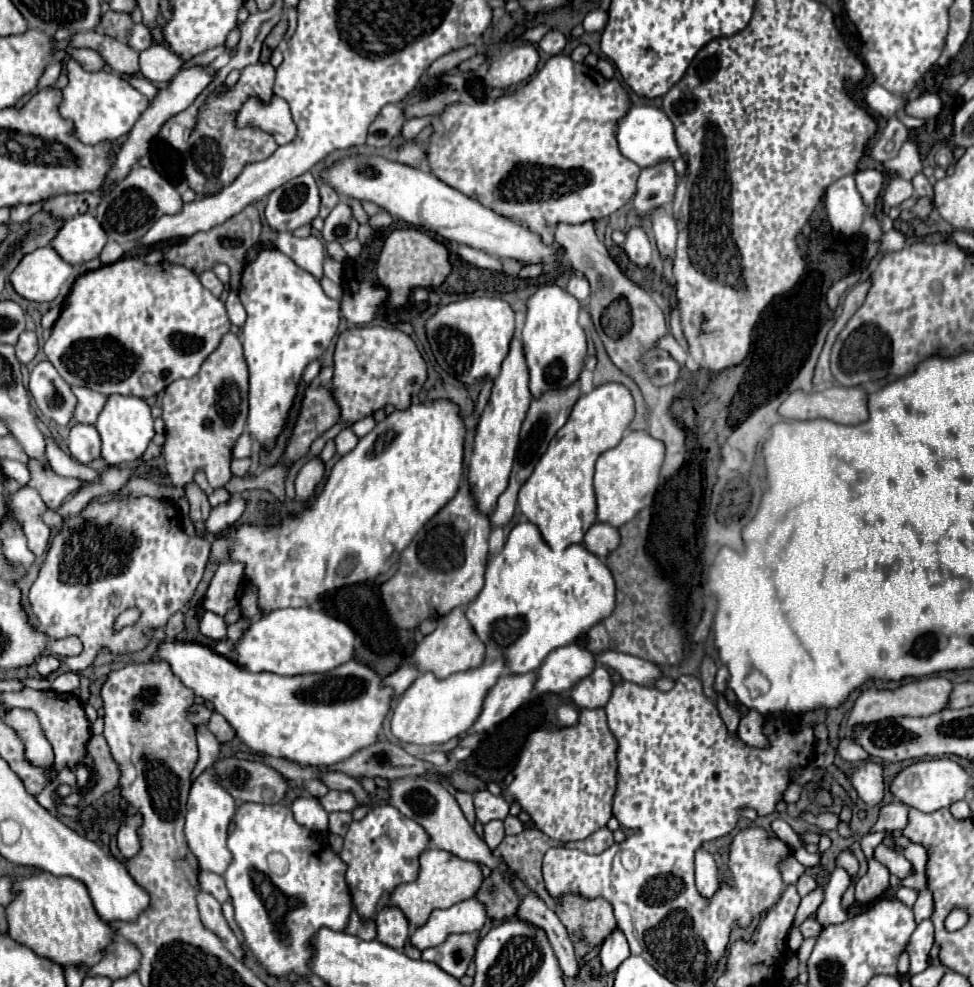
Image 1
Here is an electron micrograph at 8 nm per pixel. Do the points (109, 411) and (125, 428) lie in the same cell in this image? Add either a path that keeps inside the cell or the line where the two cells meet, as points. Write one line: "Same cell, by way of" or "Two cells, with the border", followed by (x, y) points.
Same cell, by way of (114, 420)

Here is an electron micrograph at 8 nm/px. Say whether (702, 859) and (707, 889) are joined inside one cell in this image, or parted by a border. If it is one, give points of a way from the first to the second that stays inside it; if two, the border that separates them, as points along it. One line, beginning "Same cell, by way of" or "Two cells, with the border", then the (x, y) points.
Same cell, by way of (710, 886)

